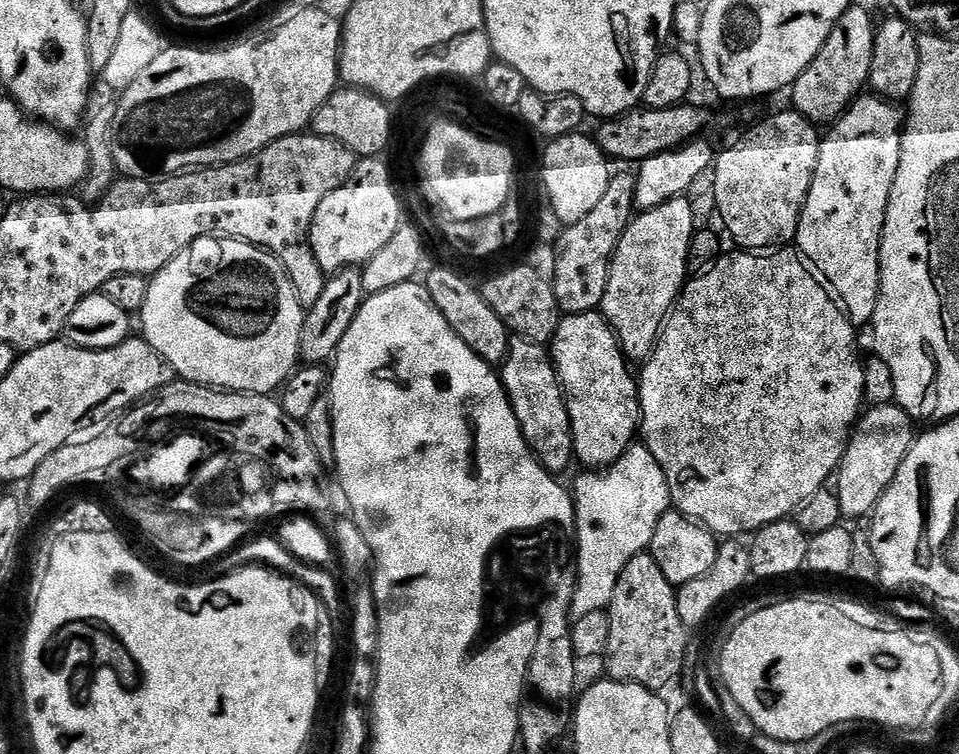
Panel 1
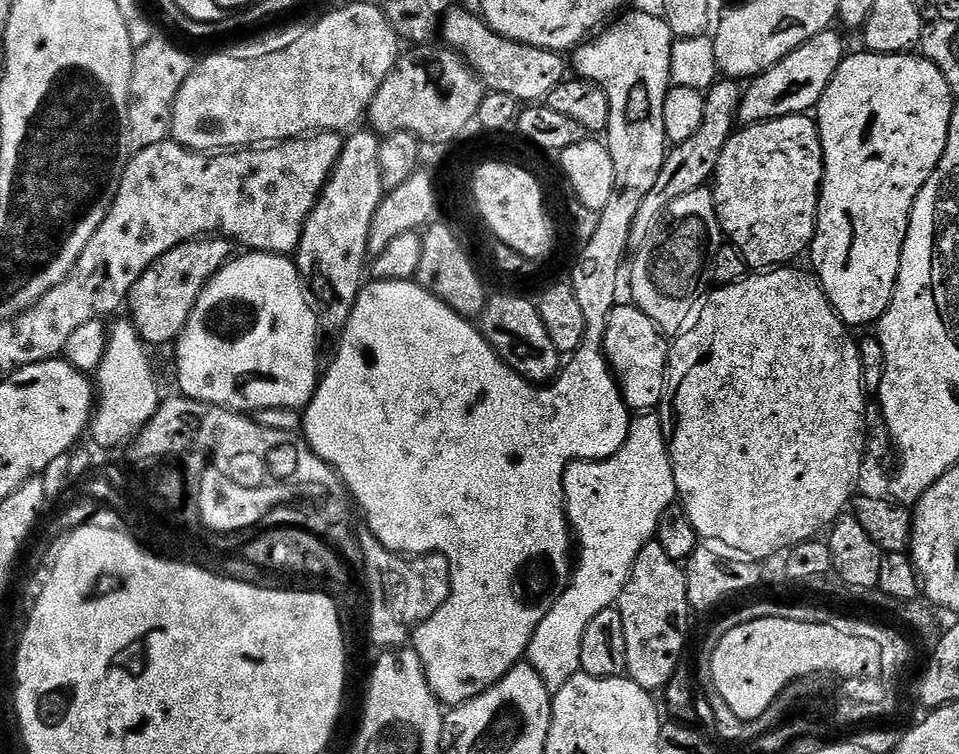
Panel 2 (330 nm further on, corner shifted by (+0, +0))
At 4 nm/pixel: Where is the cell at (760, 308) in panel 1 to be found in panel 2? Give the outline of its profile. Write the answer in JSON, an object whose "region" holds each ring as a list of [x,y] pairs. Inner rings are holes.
{"region":[[[781,266],[749,274],[733,284],[713,287],[704,301],[698,326],[694,326],[690,334],[675,337],[668,349],[666,392],[670,400],[672,396],[672,408],[676,411],[676,433],[673,436],[671,433],[668,456],[672,459],[679,503],[690,518],[697,537],[726,542],[726,546],[757,562],[766,561],[778,550],[792,549],[802,542],[817,539],[847,509],[844,507],[853,503],[864,460],[865,432],[870,427],[870,404],[864,401],[866,389],[859,343],[855,339],[852,341],[849,325],[832,309],[819,279],[808,272],[799,272],[796,266]]]}

